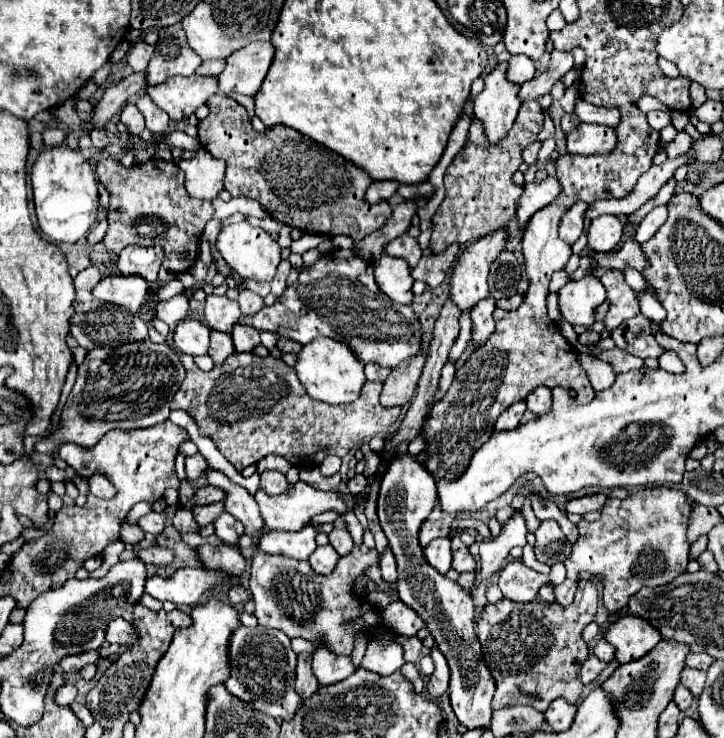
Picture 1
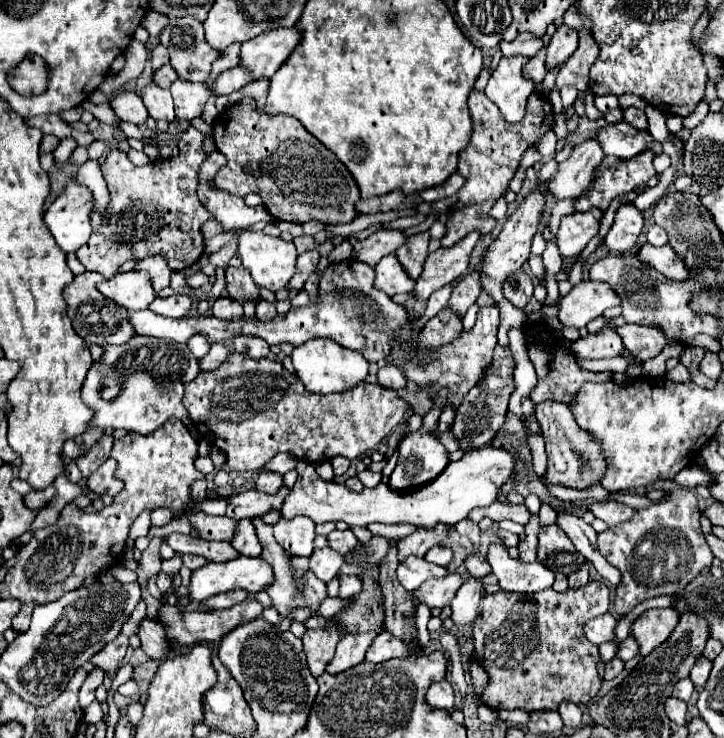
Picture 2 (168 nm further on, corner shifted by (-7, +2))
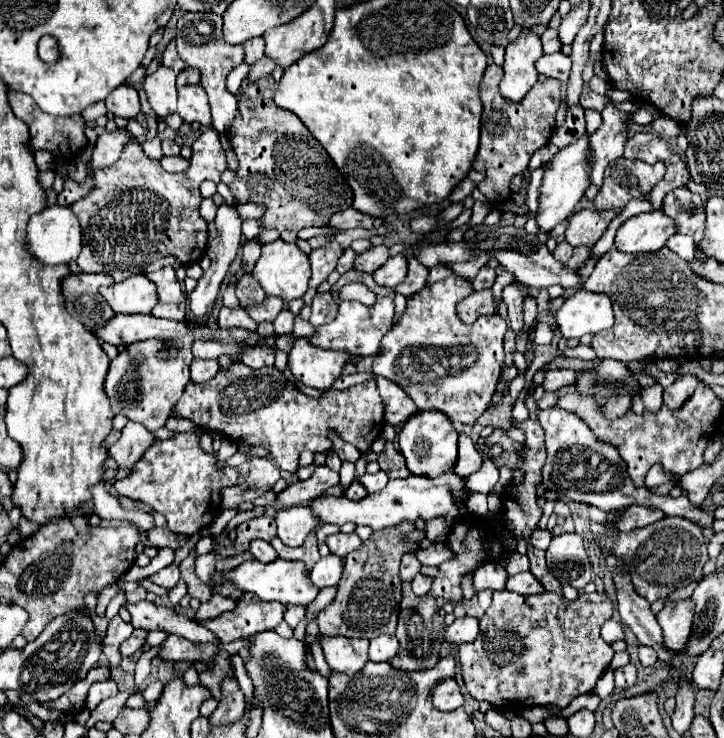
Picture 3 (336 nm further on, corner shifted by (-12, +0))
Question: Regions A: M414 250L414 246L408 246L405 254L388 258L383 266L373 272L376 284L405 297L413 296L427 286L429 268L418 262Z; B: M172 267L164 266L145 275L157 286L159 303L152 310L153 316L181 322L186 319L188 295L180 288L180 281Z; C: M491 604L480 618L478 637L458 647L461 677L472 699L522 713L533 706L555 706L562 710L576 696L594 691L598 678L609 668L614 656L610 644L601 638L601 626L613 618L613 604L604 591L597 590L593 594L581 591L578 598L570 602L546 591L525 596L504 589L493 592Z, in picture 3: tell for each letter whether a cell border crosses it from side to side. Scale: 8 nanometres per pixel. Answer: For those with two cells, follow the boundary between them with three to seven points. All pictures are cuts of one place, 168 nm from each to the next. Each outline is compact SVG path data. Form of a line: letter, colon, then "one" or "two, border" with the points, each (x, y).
A: two, border (405, 254), (407, 259), (406, 274), (403, 280), (393, 289)
B: two, border (159, 303), (173, 302), (186, 303)
C: one

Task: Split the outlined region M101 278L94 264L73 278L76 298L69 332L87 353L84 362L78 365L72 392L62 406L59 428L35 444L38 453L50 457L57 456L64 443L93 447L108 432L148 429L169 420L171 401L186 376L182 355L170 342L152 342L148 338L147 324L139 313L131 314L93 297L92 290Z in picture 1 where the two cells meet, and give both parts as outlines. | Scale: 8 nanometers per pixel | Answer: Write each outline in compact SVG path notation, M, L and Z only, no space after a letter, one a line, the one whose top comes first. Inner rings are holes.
M91 265L89 268L82 270L73 278L76 289L76 298L72 304L74 309L73 317L71 317L70 334L86 351L95 349L95 347L118 347L137 340L145 340L148 335L147 324L144 323L139 313L131 314L128 310L119 306L111 305L97 301L93 297L92 290L103 278L96 267Z
M148 337L115 348L87 351L86 359L78 365L72 392L62 406L59 428L38 441L35 450L54 457L64 443L93 447L108 432L148 429L169 420L171 401L186 376L181 357L170 342L155 344Z

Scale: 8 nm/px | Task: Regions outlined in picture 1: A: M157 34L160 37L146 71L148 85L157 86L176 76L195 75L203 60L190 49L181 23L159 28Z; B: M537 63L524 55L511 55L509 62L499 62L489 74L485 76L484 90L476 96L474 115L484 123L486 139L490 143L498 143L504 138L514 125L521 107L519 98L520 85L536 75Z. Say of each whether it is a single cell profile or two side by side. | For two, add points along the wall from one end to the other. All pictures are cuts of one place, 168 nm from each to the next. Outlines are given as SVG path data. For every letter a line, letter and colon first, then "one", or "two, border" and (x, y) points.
A: one
B: two, border (508, 62), (506, 77), (519, 85)

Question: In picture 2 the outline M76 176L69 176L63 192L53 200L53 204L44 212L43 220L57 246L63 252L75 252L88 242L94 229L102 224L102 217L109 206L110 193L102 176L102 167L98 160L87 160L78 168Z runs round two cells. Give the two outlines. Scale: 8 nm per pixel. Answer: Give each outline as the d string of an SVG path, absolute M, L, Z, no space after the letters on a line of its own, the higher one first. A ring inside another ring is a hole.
M89 159L80 165L78 170L76 179L92 193L92 197L95 199L92 225L94 225L94 229L97 229L102 224L102 217L105 215L110 202L110 193L105 179L102 176L102 167L98 160Z
M69 176L66 182L63 192L53 200L53 204L44 212L43 220L57 246L63 252L74 253L88 242L91 233L94 232L92 213L95 209L95 199L93 199L92 193L76 179L76 176Z

